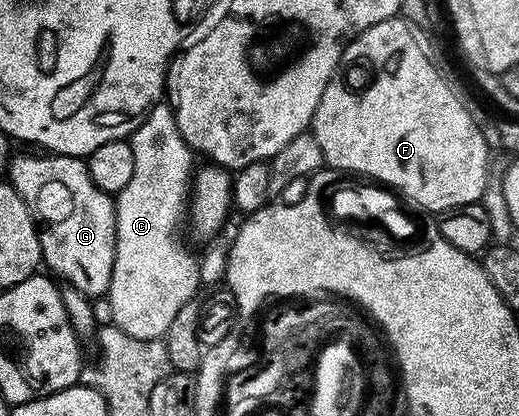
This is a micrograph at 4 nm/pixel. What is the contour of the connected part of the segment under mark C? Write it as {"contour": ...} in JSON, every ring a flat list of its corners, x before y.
{"contour":[[157,103,144,114,130,144,134,151,134,175,130,175,130,183,115,198,116,258,106,299,113,308,113,325,134,339,154,340,165,336,178,311,197,296,196,288,202,285,197,254,180,242,180,217,182,221,186,213,186,198,194,176,194,153,182,139,176,112,167,103]]}

